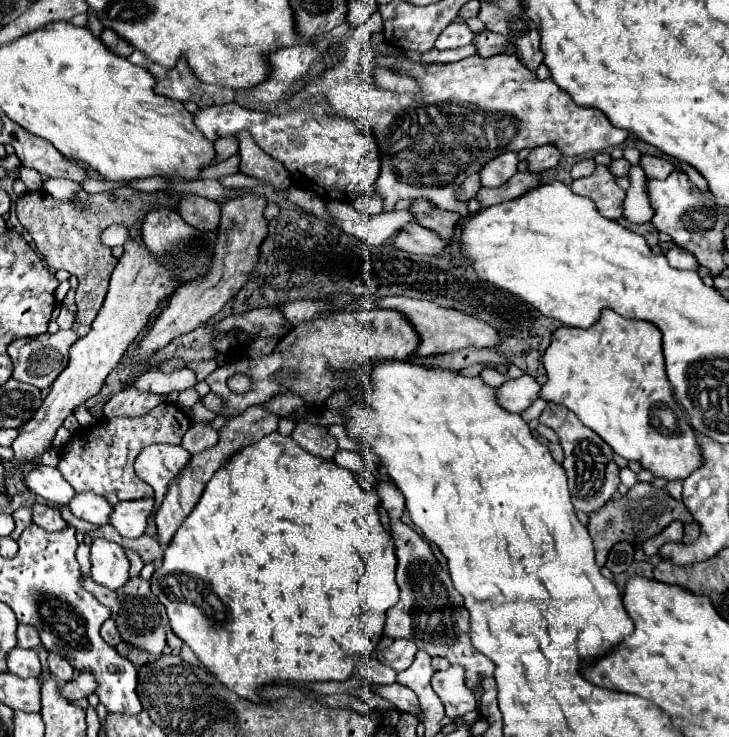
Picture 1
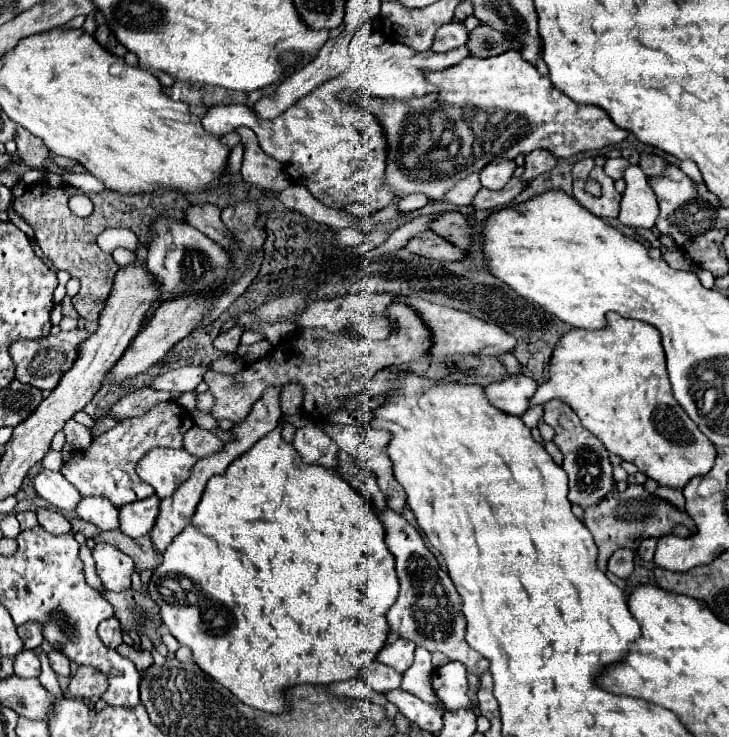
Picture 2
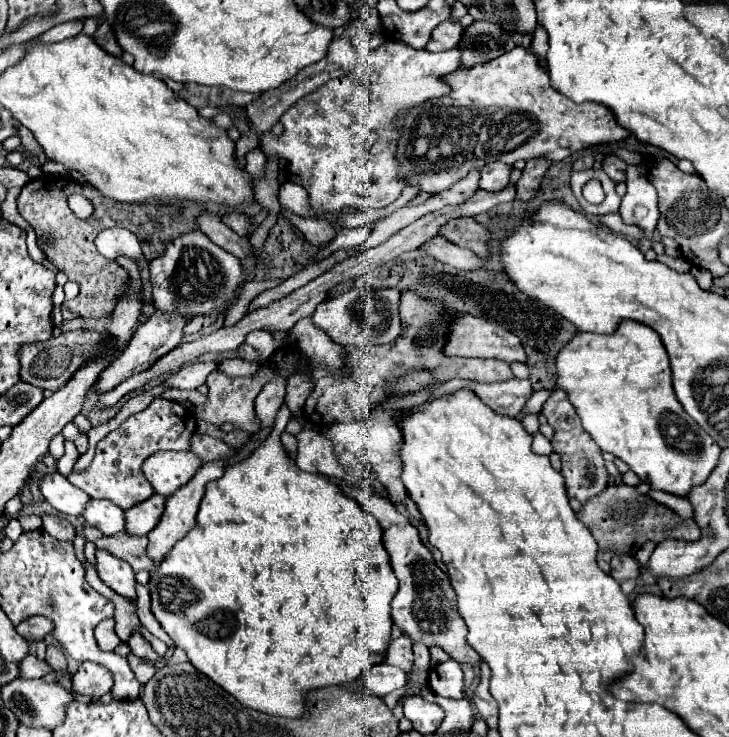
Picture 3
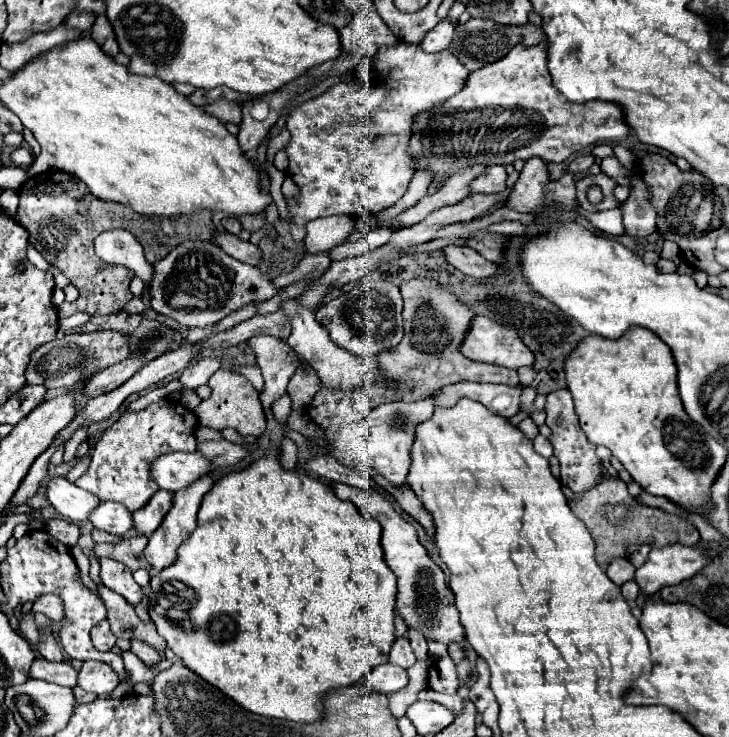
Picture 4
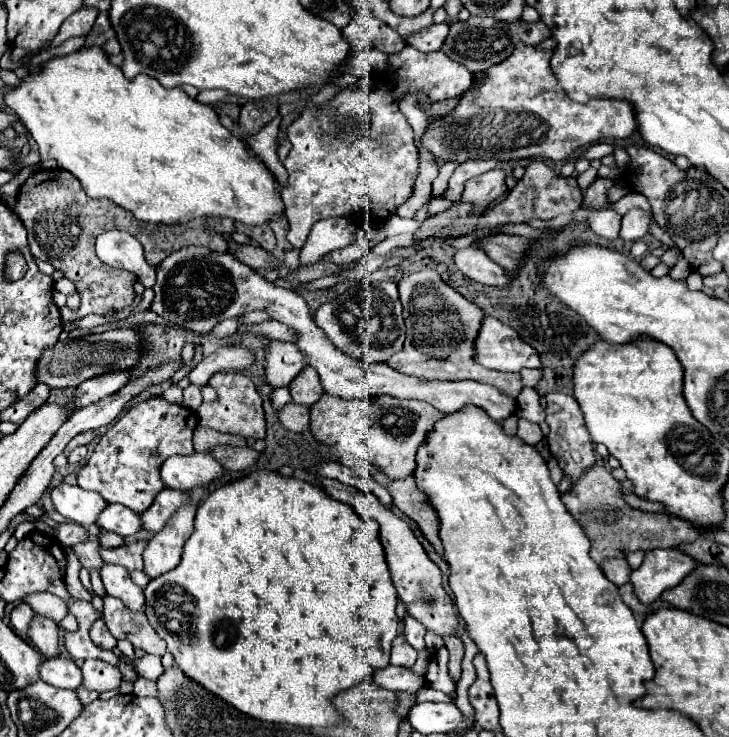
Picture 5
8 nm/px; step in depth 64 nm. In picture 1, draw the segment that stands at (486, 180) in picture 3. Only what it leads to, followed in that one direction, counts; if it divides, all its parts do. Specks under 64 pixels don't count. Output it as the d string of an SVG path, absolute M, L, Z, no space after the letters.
M514 152L496 156L480 170L482 186L488 186L488 188L502 186L506 180L510 180L516 174L516 166L518 166L518 156Z

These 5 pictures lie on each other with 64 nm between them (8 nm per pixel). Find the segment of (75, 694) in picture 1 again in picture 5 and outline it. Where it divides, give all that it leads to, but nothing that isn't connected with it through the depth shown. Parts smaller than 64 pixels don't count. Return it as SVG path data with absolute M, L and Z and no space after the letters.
M86 660L82 666L84 674L84 688L96 690L96 692L106 692L106 690L116 690L122 682L122 674L114 664L102 662L102 660Z

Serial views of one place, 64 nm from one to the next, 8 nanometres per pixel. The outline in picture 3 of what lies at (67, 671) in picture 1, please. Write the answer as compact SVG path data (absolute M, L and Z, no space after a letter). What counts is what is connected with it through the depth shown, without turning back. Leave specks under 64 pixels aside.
M54 644L48 646L46 648L46 662L52 664L54 668L66 668L66 656L64 656L62 648L54 646Z

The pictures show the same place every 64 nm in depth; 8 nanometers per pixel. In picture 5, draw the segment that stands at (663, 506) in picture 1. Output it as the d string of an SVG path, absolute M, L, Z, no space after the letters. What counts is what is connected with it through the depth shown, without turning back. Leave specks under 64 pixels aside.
M590 466L576 484L562 492L562 502L574 520L584 528L586 536L592 542L590 556L596 564L602 564L608 558L624 558L634 550L654 550L654 548L676 548L682 542L692 542L700 534L686 520L668 516L668 514L648 514L630 508L622 500L618 480L612 478L610 470L604 466Z

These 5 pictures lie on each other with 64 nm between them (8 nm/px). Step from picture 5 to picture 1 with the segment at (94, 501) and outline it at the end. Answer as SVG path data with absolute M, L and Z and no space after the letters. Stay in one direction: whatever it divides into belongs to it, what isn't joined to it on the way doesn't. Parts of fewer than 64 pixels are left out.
M36 466L32 472L26 474L24 480L34 494L42 496L54 506L68 506L68 502L76 494L76 490L64 480L64 476L60 476L58 468Z

